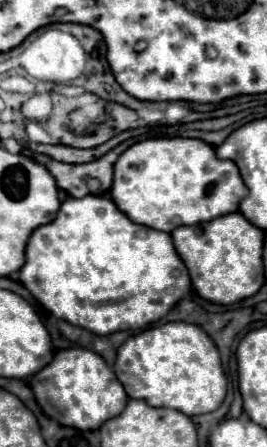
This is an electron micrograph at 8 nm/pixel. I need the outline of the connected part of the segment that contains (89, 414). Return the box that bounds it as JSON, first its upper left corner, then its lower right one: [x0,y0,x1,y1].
[31,347,127,431]

